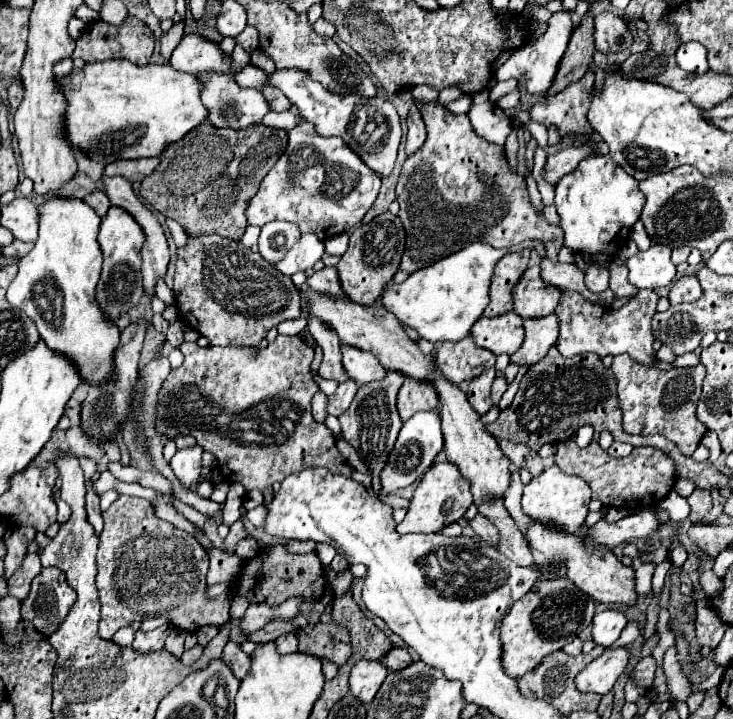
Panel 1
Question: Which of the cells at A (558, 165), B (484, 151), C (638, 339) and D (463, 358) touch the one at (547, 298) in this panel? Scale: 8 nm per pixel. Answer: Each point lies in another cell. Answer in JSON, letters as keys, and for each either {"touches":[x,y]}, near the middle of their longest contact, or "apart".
{"A":"apart","B":{"touches":[548,282]},"C":{"touches":[558,302]},"D":"apart"}

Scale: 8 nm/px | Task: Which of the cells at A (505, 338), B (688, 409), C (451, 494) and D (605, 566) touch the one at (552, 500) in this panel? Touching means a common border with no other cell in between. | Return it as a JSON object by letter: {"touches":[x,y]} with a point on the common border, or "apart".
{"A":"apart","B":"apart","C":"apart","D":{"touches":[554,527]}}

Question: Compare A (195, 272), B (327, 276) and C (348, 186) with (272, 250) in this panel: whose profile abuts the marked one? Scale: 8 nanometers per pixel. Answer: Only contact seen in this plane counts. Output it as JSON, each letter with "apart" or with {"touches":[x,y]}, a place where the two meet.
{"A":{"touches":[264,258]},"B":"apart","C":{"touches":[285,220]}}

